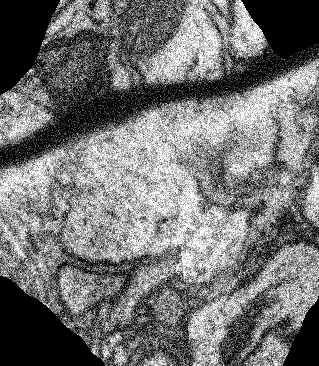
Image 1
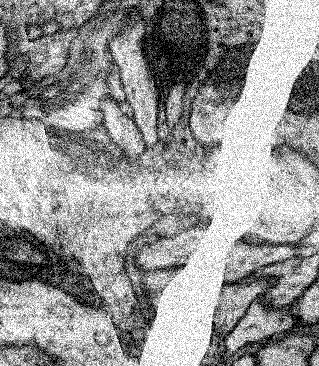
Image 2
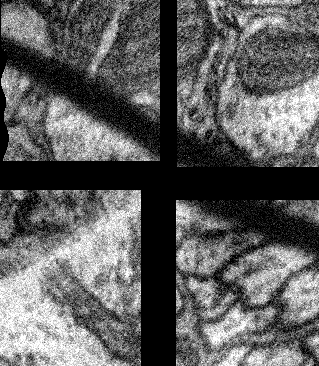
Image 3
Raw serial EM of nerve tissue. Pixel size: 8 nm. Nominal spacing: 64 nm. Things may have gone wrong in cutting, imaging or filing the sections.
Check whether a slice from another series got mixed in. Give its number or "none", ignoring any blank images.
none

